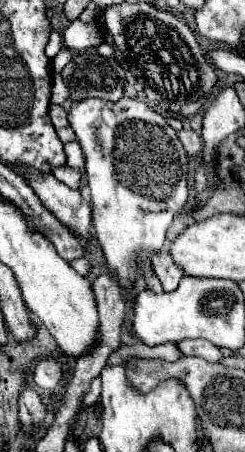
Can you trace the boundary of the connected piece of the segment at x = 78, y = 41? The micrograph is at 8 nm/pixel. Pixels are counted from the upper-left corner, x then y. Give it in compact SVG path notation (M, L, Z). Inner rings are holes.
M80 19L72 21L66 27L62 39L64 39L66 47L72 49L72 51L80 51L80 49L90 49L90 47L102 45L100 27L96 23L82 23Z

